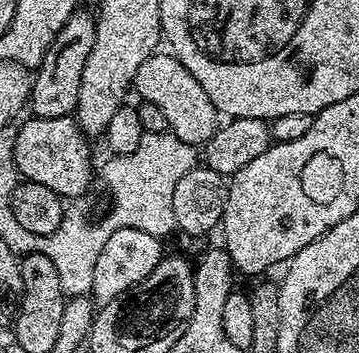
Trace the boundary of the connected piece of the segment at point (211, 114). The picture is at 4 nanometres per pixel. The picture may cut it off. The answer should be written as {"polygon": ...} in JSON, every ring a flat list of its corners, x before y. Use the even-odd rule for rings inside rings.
{"polygon":[[156,52,149,60,145,60,145,64,141,64,141,68,137,68,133,90,134,93,140,94,138,97,142,101,152,102,164,114,165,120,169,120,170,133,177,135,182,142,190,146,202,147,214,136,221,125,221,115,216,110,213,100,209,100,209,96,205,96,205,88,201,88,201,84,197,84,197,80,193,80,189,68,185,68,185,64,177,61,174,54,170,52]]}

